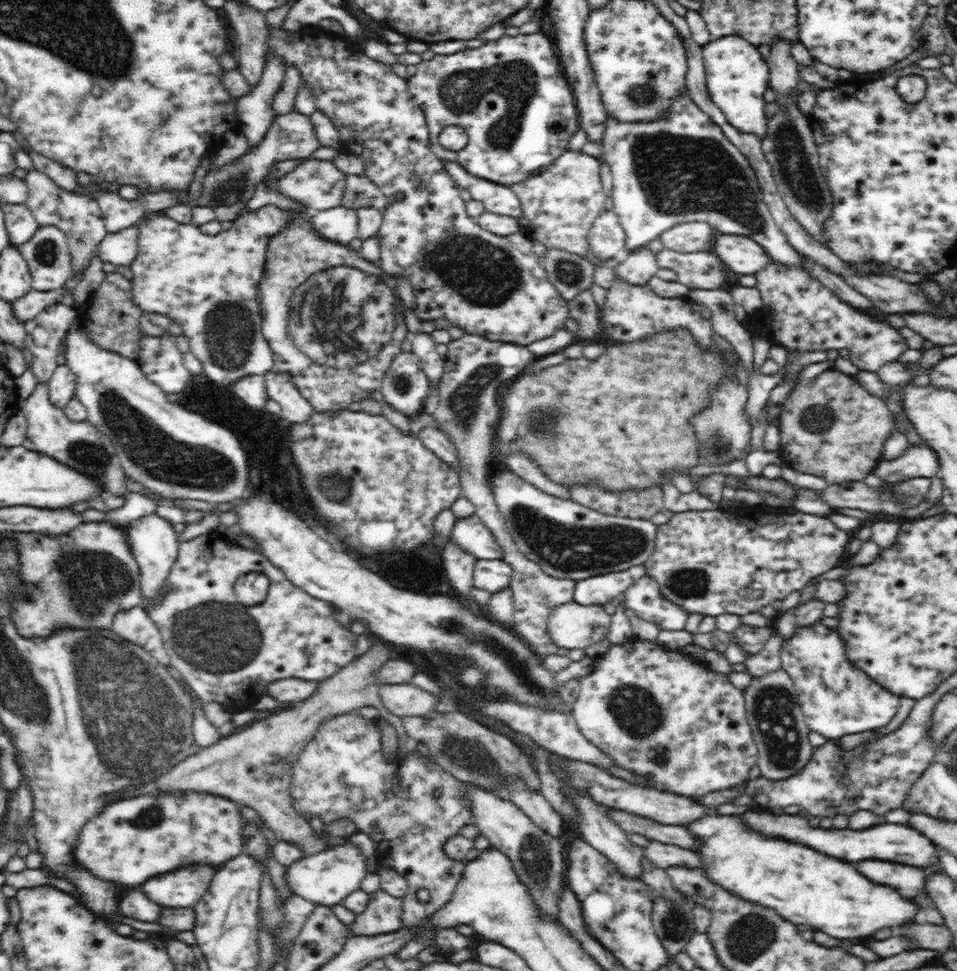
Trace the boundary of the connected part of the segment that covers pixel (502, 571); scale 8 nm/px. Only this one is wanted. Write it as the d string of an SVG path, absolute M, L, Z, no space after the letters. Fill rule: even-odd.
M478 559L473 572L474 587L496 593L509 587L513 571L504 560Z

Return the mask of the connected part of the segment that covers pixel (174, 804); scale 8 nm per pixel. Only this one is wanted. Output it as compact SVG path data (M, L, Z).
M162 792L156 798L152 794L114 802L106 806L96 818L88 820L79 832L72 850L76 862L94 876L116 882L118 886L138 886L148 878L176 870L178 866L212 865L218 868L227 860L243 853L243 834L248 820L240 813L237 803L205 792Z

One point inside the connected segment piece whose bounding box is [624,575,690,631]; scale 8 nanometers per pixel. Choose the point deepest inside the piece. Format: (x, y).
(644, 597)

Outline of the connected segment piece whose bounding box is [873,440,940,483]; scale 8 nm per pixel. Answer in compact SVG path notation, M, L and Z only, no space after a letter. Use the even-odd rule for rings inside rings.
M924 440L920 444L909 444L906 452L894 460L880 460L873 470L876 476L890 483L918 476L934 478L938 472L938 455L930 450Z

